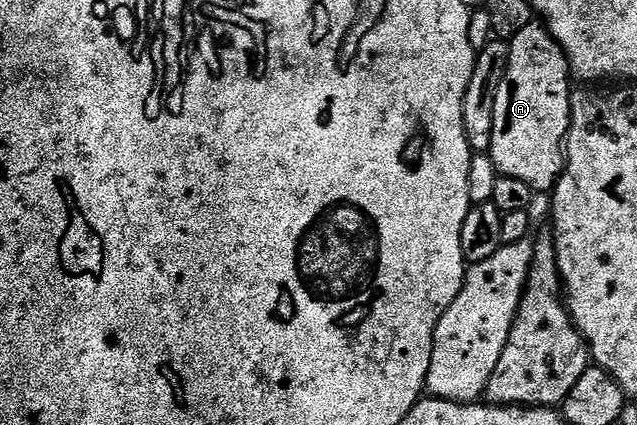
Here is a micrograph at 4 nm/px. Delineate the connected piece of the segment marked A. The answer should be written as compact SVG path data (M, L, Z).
M531 22L510 37L510 53L492 122L489 155L499 176L528 182L535 193L549 193L562 177L564 145L570 129L572 73L564 50L542 22Z

